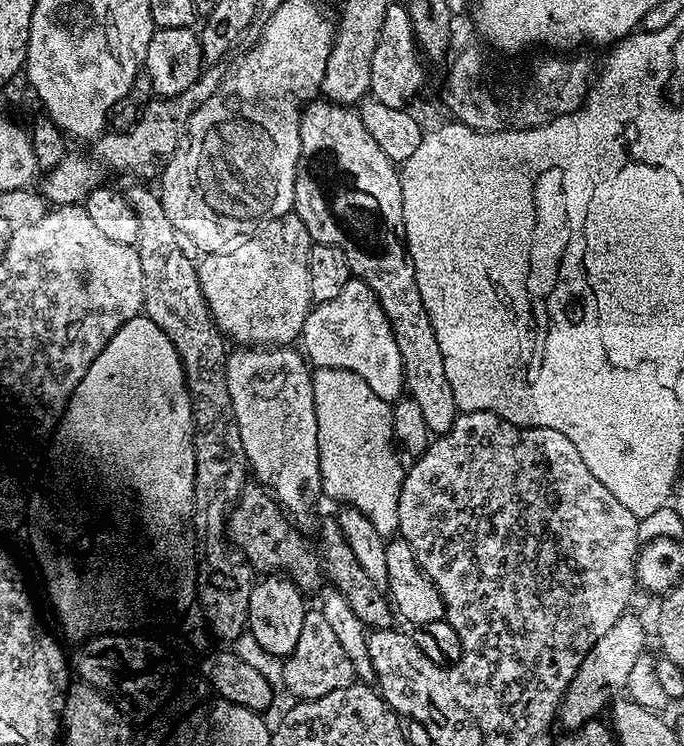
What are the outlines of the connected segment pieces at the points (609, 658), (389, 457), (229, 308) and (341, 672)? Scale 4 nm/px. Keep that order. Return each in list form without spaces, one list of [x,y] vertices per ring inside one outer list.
[[[625,614],[594,642],[592,649],[582,658],[582,666],[574,674],[574,678],[567,691],[564,692],[564,699],[561,701],[558,720],[565,724],[568,730],[581,728],[586,722],[597,719],[600,711],[607,709],[612,701],[617,699],[627,689],[628,679],[633,667],[638,663],[638,658],[646,654],[644,648],[650,640],[650,632],[644,629],[644,624],[633,614]]]
[[[350,370],[313,371],[312,385],[319,424],[323,495],[344,500],[340,502],[347,507],[362,510],[385,538],[395,537],[400,531],[399,494],[404,486],[406,468],[396,457],[393,405],[378,398],[378,394]]]
[[[289,214],[283,216],[280,220],[270,222],[267,228],[259,231],[254,236],[241,239],[239,242],[233,243],[231,248],[225,248],[223,252],[213,252],[205,255],[204,261],[199,261],[198,271],[200,274],[200,285],[204,291],[206,302],[210,306],[213,318],[216,319],[216,325],[220,331],[224,333],[229,341],[235,342],[240,346],[288,346],[293,343],[292,339],[299,337],[304,330],[304,323],[306,318],[314,307],[312,298],[312,290],[310,288],[310,256],[312,254],[313,246],[312,235],[306,226],[306,222],[300,216]]]
[[[312,608],[306,612],[301,640],[295,652],[283,665],[283,679],[291,694],[299,701],[316,700],[318,697],[333,693],[334,690],[345,689],[346,686],[355,683],[354,664],[348,658],[346,650],[332,629],[332,624],[324,617],[321,609]]]

